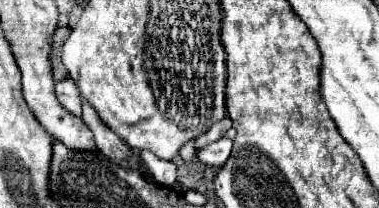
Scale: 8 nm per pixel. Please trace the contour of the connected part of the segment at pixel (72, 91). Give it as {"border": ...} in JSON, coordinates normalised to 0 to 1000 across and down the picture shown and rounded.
{"border":[[[172,370],[161,389],[145,399],[145,457],[150,486],[193,553],[214,553],[214,466],[208,466],[208,428],[193,399],[193,380]]]}

